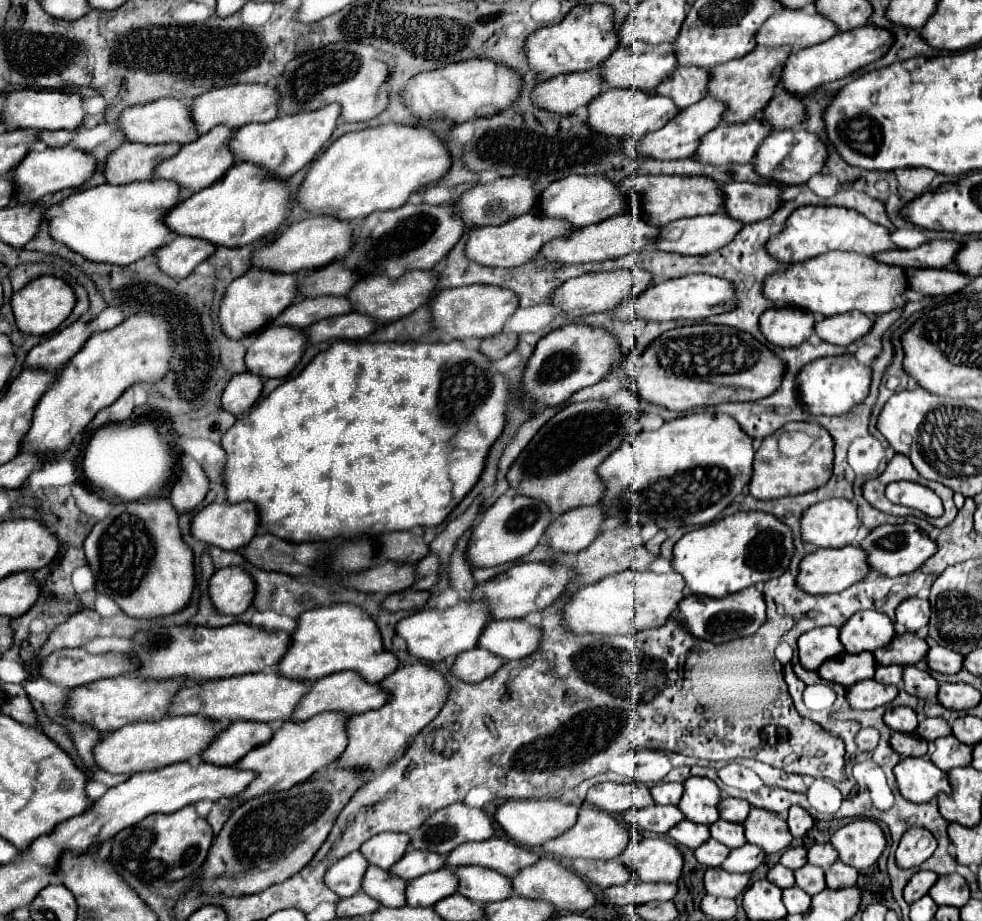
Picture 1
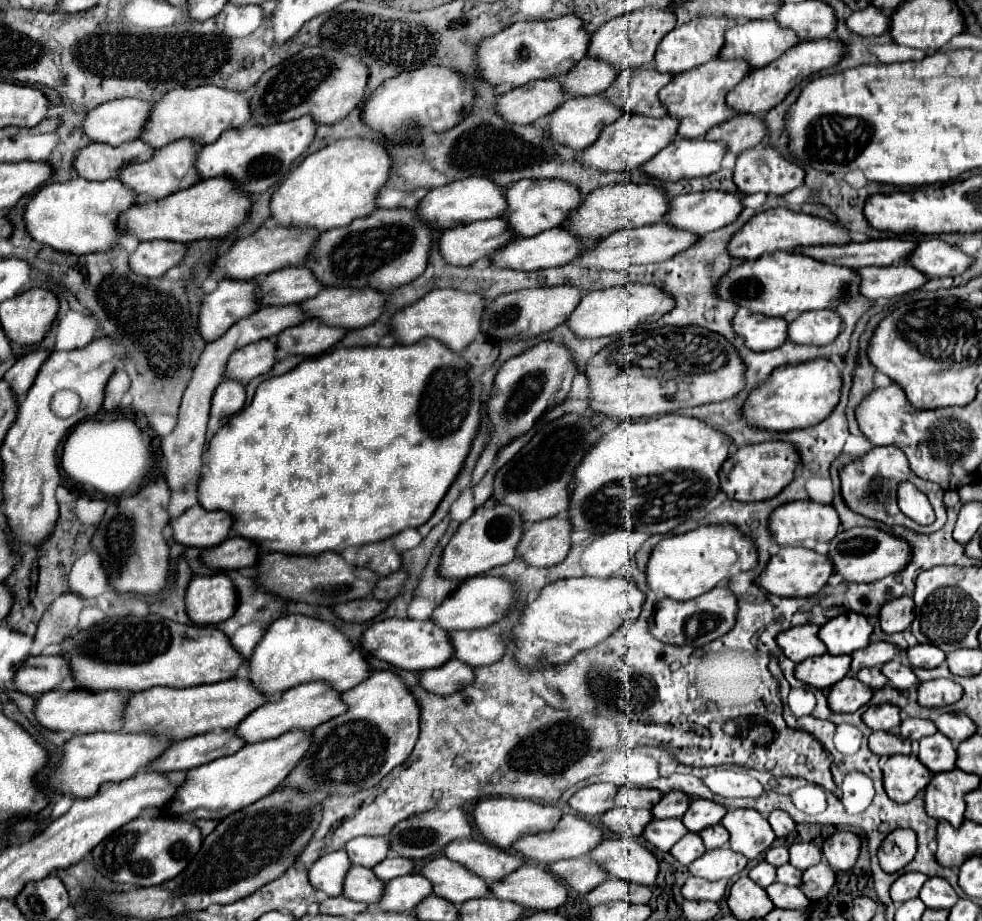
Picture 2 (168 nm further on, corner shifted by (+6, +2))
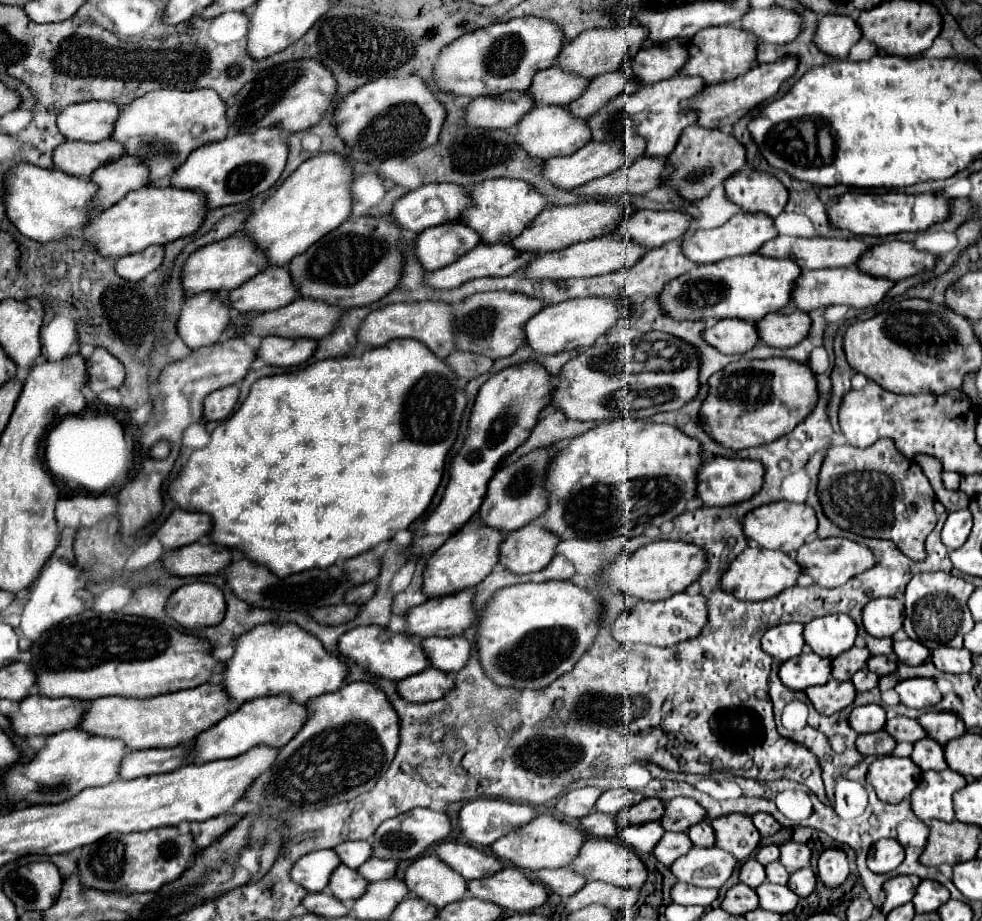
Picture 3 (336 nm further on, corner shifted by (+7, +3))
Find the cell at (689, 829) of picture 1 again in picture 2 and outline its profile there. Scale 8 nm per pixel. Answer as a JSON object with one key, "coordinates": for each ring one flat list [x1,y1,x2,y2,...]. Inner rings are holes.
{"coordinates":[[675,818,673,820,653,820,643,830,643,840,663,852,669,852,669,848,685,834,687,832,681,820,675,820]]}

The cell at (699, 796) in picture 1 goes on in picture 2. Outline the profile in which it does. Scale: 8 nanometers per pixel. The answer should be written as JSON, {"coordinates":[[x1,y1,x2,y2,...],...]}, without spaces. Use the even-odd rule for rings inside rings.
{"coordinates":[[669,792,657,802,657,806,651,808,651,814,653,814,653,818,659,818,659,820,661,818,681,818,687,812,689,802,691,800,689,800,687,794]]}

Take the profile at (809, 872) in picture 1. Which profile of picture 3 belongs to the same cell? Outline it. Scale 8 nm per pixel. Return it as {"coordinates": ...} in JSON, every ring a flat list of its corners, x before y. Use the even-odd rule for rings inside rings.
{"coordinates":[[774,861,766,867,766,879,770,883,778,883,778,885,788,885,788,879,790,879,790,873,786,871,786,867,780,863,780,861]]}

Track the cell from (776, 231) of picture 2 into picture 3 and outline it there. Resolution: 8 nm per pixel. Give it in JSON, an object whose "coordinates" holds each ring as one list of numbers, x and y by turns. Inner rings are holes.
{"coordinates":[[740,213,734,215,732,219,728,219,724,225,714,227,714,229,696,229,696,231,688,231,684,235,684,255,688,255,692,261,696,263,716,263,720,259,726,257,734,257,734,255,750,255,750,253,758,253,756,249,760,249,766,241,778,237,778,231,774,227,772,217,768,217,766,213]]}

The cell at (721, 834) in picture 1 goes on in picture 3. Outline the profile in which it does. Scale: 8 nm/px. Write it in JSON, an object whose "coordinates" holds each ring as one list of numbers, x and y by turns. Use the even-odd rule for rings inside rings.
{"coordinates":[[702,821,702,823,692,825,692,829,688,831,688,837,690,837,690,841,696,847,712,847,714,841,716,841,714,829,712,829,712,825,708,821]]}

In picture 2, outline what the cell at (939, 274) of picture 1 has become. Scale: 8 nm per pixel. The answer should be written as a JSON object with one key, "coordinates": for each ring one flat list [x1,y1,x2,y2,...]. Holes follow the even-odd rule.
{"coordinates":[[895,264,889,268,857,268,857,276,861,278,859,296,865,296,867,300,903,296,927,282,919,270,907,264]]}

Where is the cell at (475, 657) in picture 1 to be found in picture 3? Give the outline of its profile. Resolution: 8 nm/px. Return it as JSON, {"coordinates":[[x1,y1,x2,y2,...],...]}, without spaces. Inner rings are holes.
{"coordinates":[[428,667,424,673,416,673,398,681,398,691,406,701,422,703,422,701,436,701,442,699,454,687,454,679,440,669]]}

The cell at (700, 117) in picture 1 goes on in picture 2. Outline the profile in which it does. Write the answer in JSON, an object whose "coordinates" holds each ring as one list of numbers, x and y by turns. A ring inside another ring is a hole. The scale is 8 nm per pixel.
{"coordinates":[[623,114,617,122,605,126,597,142,577,154,577,162,585,168,605,172,627,172,635,170,663,150,677,136,677,122,673,118,647,118,637,114]]}

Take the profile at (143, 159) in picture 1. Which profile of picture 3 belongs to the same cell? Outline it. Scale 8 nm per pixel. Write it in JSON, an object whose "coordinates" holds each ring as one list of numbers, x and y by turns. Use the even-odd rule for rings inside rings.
{"coordinates":[[104,139,98,143,78,143,64,141,54,151,54,167,76,177,90,177,100,165,118,161,124,157,124,145,114,139]]}

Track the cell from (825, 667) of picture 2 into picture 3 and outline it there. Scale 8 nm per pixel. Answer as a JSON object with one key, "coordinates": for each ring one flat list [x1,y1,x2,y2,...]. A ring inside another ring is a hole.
{"coordinates":[[804,653,794,659,788,659,780,665,780,679,786,687,790,689,808,689,812,685,824,685,832,675,832,659,830,657,820,657,816,653]]}

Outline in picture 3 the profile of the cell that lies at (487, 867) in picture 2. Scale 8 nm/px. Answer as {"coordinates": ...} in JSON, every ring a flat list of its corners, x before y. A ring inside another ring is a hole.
{"coordinates":[[444,841,436,847,436,855,444,859,454,871,458,871,466,881,472,879,484,879,500,869,504,869,502,861,490,853,484,853,482,849,476,849,468,843,454,843],[480,875,480,877,476,877]]}

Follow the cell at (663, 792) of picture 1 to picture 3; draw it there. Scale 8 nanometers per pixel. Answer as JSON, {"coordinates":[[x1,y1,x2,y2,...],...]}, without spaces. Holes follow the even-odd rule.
{"coordinates":[[610,789,610,791,604,791,602,797,596,801,596,811,616,815,626,807,640,803,642,799,644,799,642,793,632,793,628,789]]}

